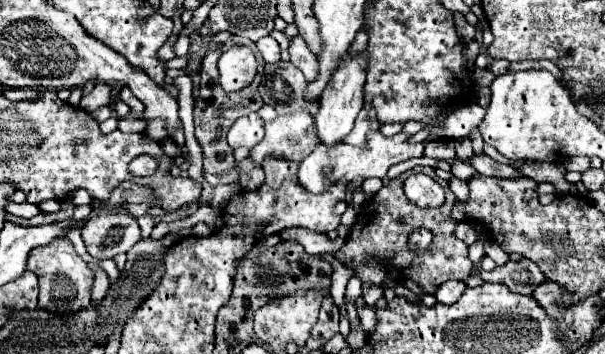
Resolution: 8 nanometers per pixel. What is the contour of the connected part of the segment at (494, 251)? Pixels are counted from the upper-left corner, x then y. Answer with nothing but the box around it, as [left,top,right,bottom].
[486,242,510,266]

